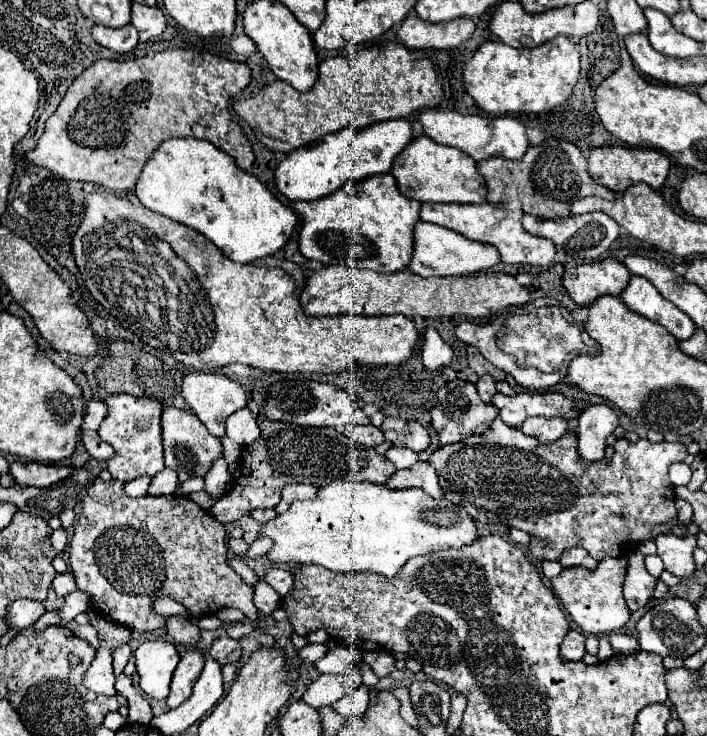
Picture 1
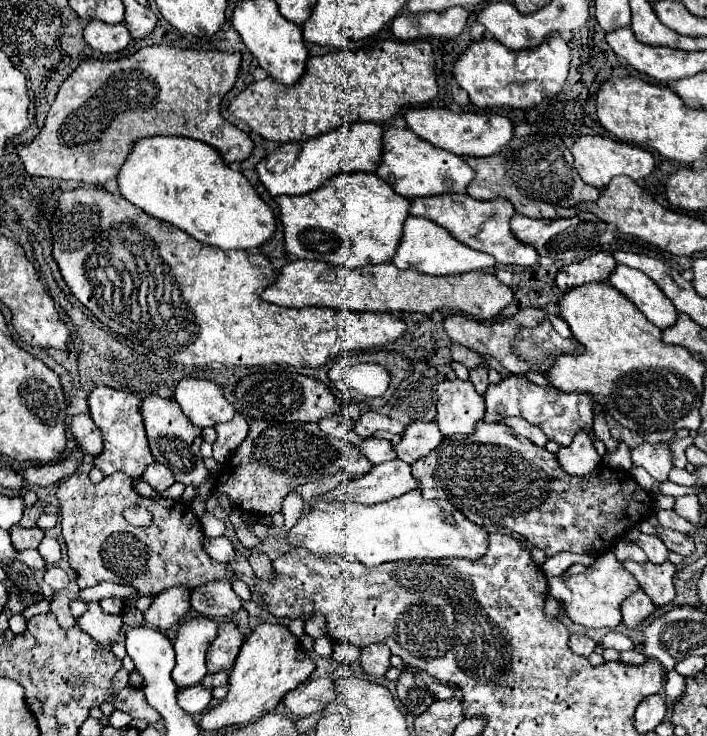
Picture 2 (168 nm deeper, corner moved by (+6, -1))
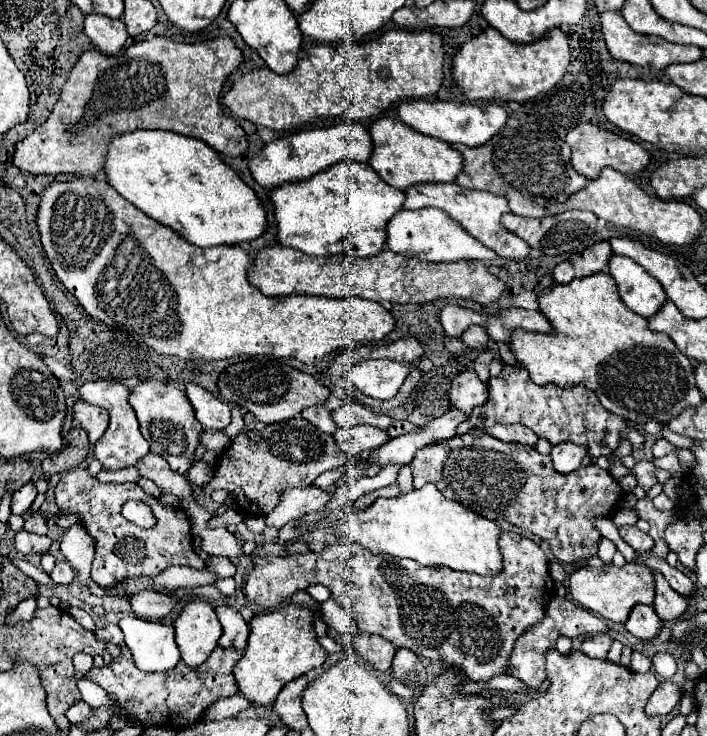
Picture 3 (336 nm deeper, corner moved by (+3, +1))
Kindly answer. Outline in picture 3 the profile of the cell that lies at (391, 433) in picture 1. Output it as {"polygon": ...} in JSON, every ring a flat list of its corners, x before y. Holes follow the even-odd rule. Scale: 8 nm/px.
{"polygon":[[346,400,340,408,336,408,332,412,332,420,336,422,336,426,356,426,356,424,370,424,382,430,388,430,392,420,386,414,374,412,372,408,366,408,358,402,350,402]]}

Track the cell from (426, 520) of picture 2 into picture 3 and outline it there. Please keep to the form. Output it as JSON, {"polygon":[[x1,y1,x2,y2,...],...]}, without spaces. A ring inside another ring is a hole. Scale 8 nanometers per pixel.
{"polygon":[[426,484,420,490,396,498,378,498,366,510,346,512,332,522,330,528,340,540,358,542,376,554,386,552,398,558,412,558,424,566,448,566,480,576,496,576,502,568,502,552,498,548,498,538,502,534,500,526,454,500,448,500,434,484]]}

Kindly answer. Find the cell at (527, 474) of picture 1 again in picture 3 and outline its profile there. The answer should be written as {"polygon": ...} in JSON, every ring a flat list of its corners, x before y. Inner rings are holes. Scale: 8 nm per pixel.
{"polygon":[[470,430,464,436,454,436,452,440,444,440,440,444,430,444,428,448,422,448,420,452,416,452,410,468,416,490,432,482,446,498,468,506,476,514,490,520,504,518,540,536,550,544,550,550,556,556,556,560,566,564,576,564,578,560,596,556,602,536,592,522,596,516,610,516,610,512,618,506,624,494,618,482,610,476,610,472,598,468,596,464,588,468,578,468,572,474,558,474,552,468,550,456,538,454,536,448,524,444,506,444,480,430]]}

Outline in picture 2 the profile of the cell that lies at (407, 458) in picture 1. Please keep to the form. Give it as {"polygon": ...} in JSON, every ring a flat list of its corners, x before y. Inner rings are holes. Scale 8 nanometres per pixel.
{"polygon":[[365,438,361,444,361,452,373,462,373,464,383,464,389,462,393,458,397,458,393,454,393,446,387,440,379,440,379,438]]}

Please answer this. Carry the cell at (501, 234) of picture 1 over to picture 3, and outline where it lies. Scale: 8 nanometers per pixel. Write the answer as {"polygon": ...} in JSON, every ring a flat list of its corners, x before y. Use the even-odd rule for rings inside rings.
{"polygon":[[428,182,428,184,416,184,412,188,404,190,406,200,404,200,404,208,406,210,414,210,414,208,440,208,444,210,450,218,454,218,470,236,474,236,476,240,480,240,484,246,492,248,498,256,502,258,516,258,522,260,530,254,530,248,524,240,520,240,518,236,510,234,506,228,502,228,500,224,500,216,504,212,508,212,508,202,502,196,484,192,484,190,468,190,458,186,456,182]]}

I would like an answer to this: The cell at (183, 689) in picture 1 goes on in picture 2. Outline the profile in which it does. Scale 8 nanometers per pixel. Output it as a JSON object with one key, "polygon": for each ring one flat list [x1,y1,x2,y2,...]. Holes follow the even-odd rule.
{"polygon":[[193,618,185,622,175,640,175,654,177,654,177,664,173,668,173,682,177,688,187,688,195,686,203,680,207,674,205,668,205,654,213,638,217,638,217,622,209,618]]}

